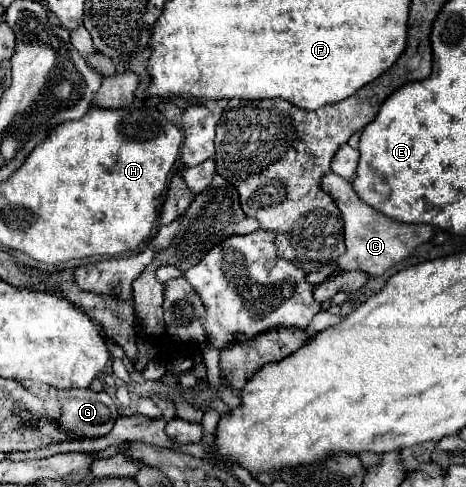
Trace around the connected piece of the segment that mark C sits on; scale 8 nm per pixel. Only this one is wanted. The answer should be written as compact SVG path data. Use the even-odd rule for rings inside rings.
M329 172L323 180L321 180L321 188L327 190L337 208L341 210L343 216L343 232L345 232L345 254L329 266L323 266L319 272L309 272L307 274L307 282L311 284L319 284L323 280L327 280L335 270L361 270L369 276L381 276L385 270L389 270L393 264L401 262L403 258L407 258L419 244L423 244L435 230L433 226L427 224L399 224L387 216L383 216L381 212L373 210L371 206L367 206L357 192L353 190L353 184L345 178L339 178L337 174Z

